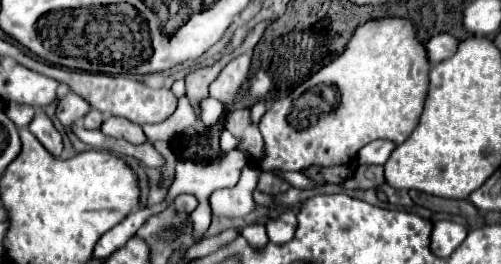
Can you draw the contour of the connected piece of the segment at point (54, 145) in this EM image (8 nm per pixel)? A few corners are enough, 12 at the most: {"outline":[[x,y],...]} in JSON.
{"outline":[[38,111],[28,125],[32,135],[54,155],[62,153],[62,135]]}

